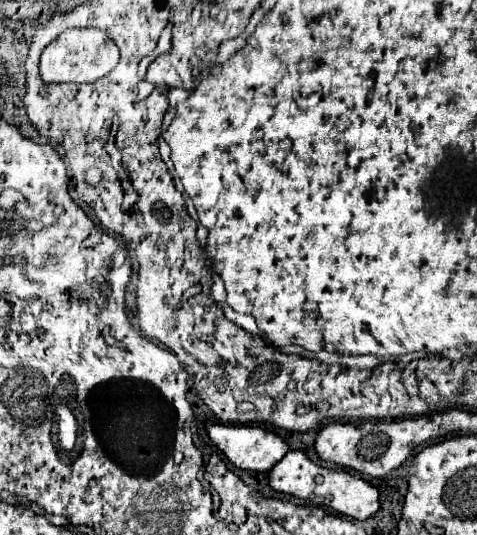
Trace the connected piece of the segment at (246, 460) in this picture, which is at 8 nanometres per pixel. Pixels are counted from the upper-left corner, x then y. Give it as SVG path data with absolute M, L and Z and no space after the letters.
M208 424L206 426L210 440L226 454L226 458L242 470L256 470L256 472L268 472L280 462L280 458L286 456L290 450L288 442L284 442L278 434L268 432L260 426L230 426L230 424Z

